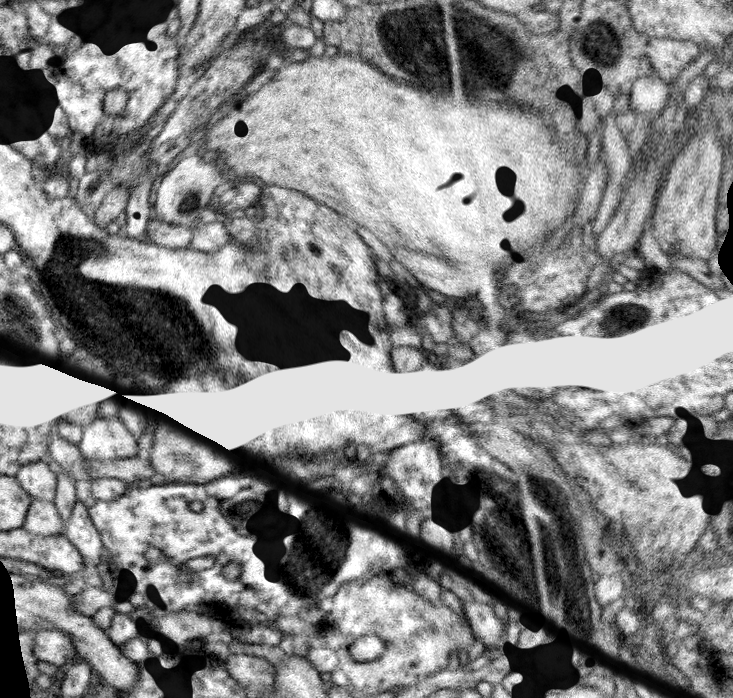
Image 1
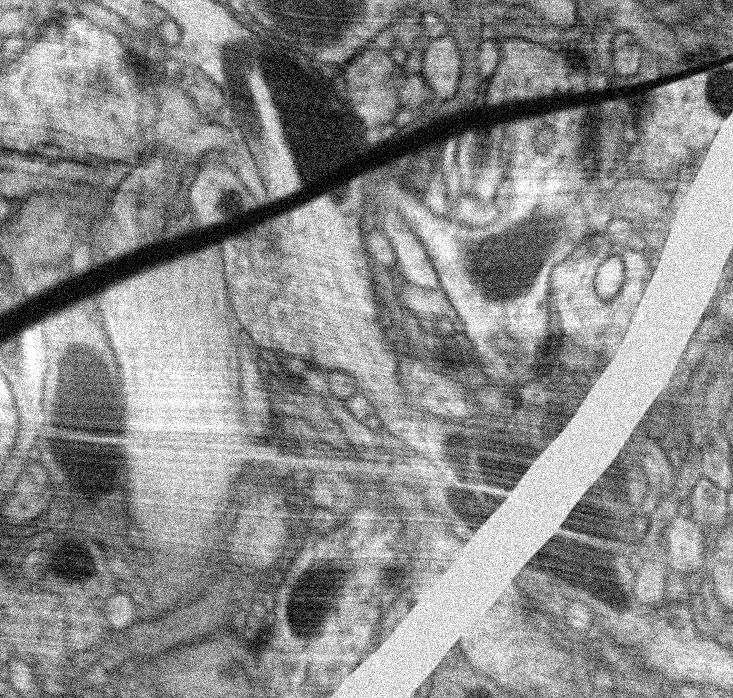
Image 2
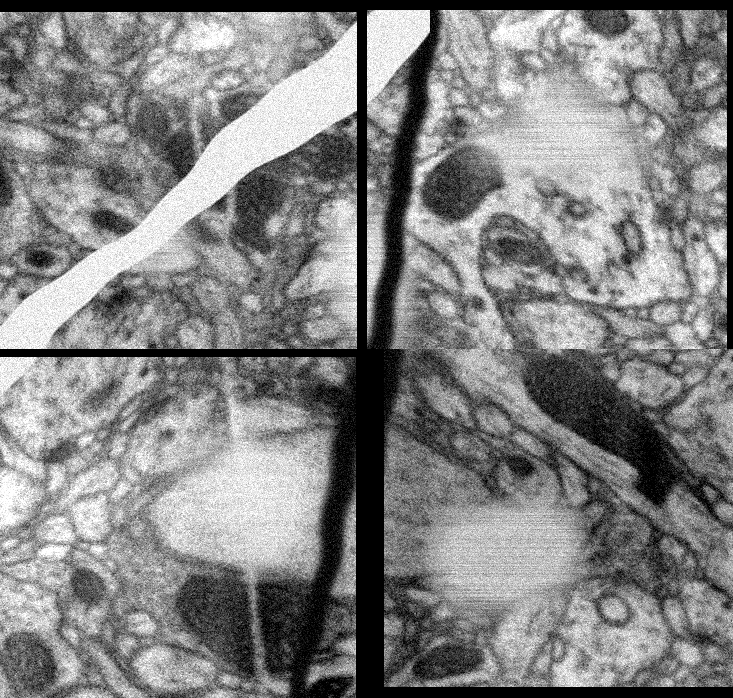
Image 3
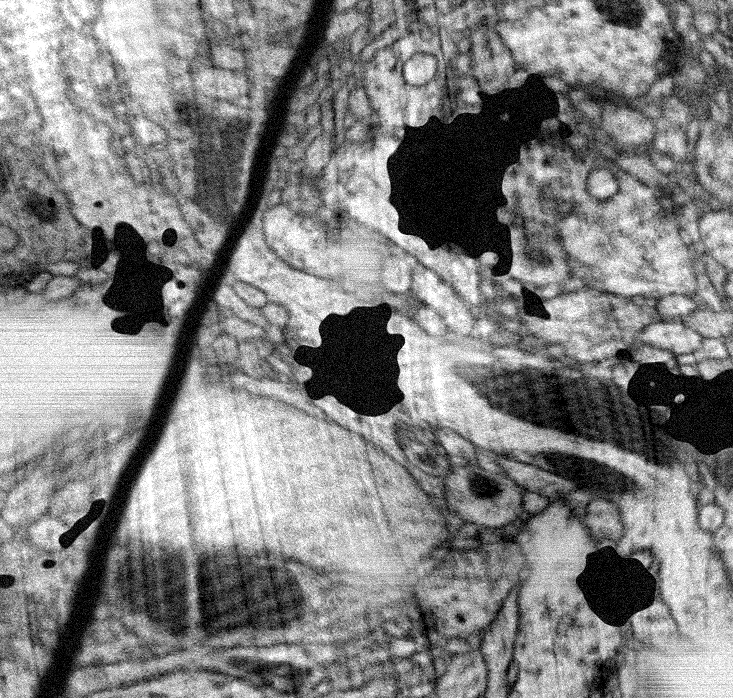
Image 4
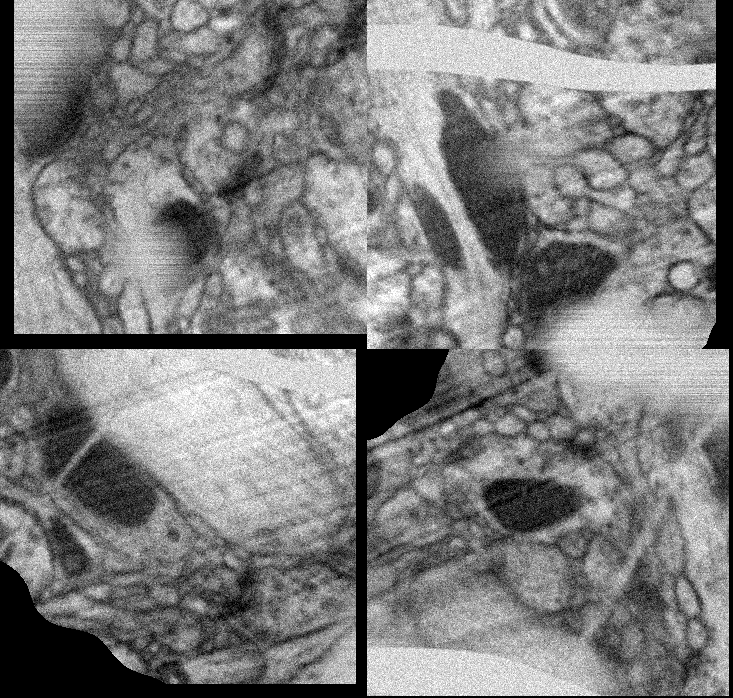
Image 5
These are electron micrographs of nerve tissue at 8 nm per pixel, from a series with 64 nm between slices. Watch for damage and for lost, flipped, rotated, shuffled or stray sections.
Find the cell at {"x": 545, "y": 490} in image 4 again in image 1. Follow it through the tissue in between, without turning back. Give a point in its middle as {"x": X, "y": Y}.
{"x": 174, "y": 238}

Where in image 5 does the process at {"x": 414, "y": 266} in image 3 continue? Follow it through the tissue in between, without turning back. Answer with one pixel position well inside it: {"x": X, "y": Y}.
{"x": 131, "y": 307}

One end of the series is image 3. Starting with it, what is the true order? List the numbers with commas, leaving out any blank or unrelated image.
3, 1, 2, 4, 5

